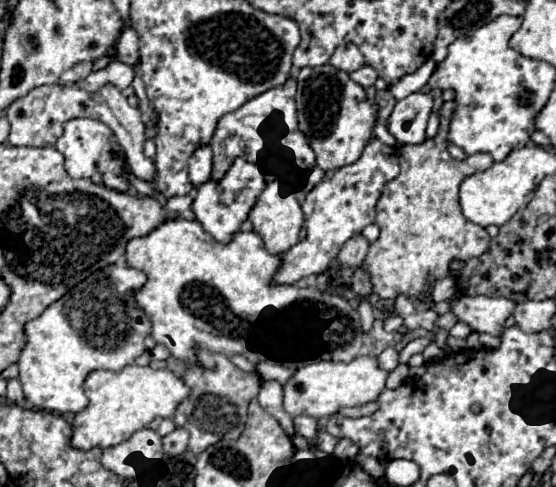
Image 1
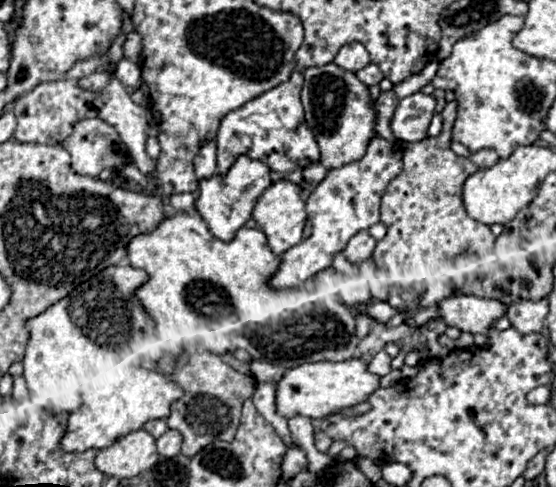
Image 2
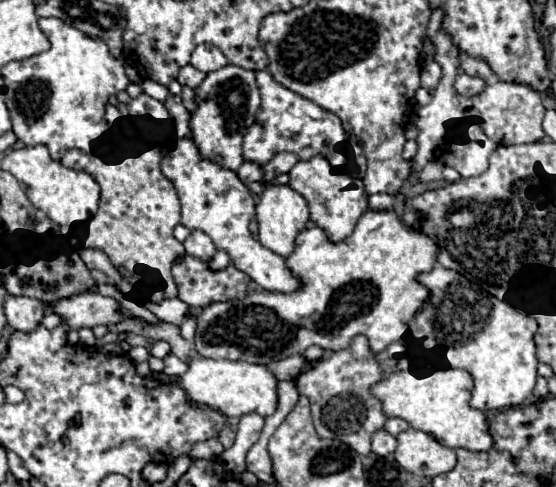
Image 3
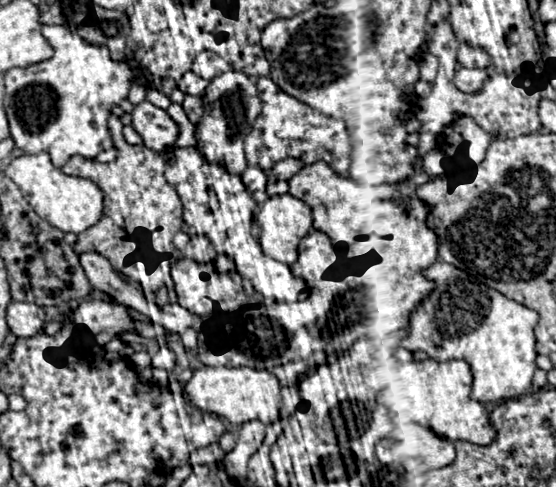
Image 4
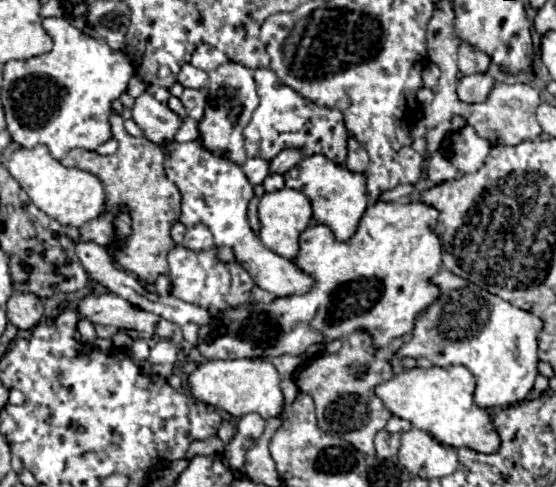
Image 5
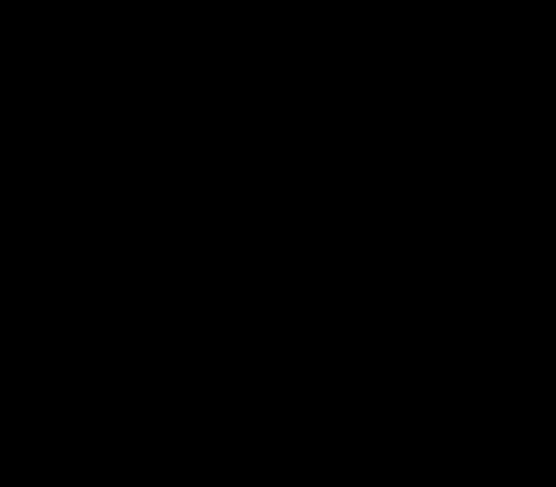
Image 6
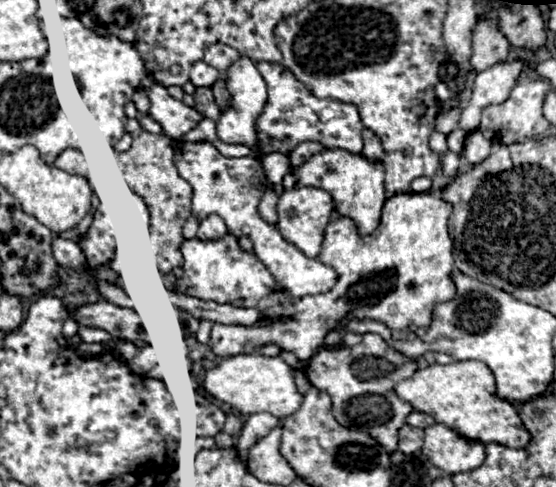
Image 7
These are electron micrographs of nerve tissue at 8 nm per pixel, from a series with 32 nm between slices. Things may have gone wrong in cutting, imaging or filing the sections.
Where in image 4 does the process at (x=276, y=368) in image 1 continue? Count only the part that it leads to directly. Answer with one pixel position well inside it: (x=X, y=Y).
(x=289, y=374)

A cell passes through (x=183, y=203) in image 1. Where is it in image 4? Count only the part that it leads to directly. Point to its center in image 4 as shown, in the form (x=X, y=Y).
(x=386, y=191)

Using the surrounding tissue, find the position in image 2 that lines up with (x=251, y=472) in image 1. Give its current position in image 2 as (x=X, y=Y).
(x=246, y=474)

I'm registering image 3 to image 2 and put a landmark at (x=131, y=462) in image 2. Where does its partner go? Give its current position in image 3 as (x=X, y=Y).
(x=419, y=460)

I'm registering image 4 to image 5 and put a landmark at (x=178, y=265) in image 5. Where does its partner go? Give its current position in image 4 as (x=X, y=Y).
(x=179, y=272)

